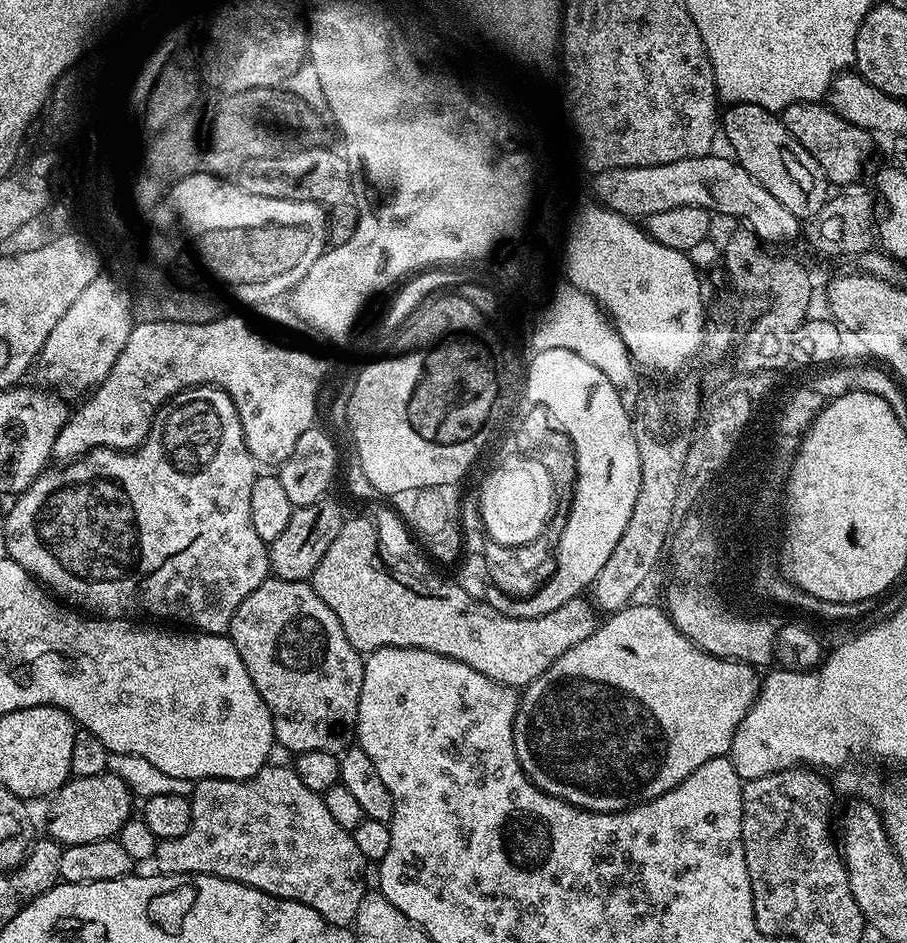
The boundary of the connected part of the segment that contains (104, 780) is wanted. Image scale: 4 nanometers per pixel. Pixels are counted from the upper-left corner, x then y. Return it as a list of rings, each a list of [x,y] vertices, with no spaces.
[[[106,771],[101,776],[90,778],[72,776],[54,793],[50,803],[47,835],[60,845],[67,846],[115,837],[133,815],[134,797],[122,778]]]

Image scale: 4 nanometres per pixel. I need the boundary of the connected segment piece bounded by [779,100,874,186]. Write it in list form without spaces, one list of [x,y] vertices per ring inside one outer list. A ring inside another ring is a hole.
[[[794,102],[786,106],[783,112],[779,113],[780,120],[798,138],[802,146],[822,166],[826,174],[829,185],[852,184],[864,172],[864,167],[868,164],[868,159],[872,156],[873,133],[867,128],[854,126],[848,120],[844,120],[833,112],[824,102]]]

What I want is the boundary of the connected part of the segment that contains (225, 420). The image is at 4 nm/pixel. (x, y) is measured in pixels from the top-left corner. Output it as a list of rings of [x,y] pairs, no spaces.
[[[219,390],[209,393],[209,396],[196,396],[193,400],[181,399],[161,408],[152,420],[144,443],[131,454],[121,454],[115,450],[97,450],[63,466],[56,466],[56,469],[53,467],[39,476],[25,492],[19,493],[13,499],[16,501],[4,520],[4,544],[8,547],[7,555],[11,560],[18,562],[18,566],[35,576],[45,589],[51,590],[61,601],[85,613],[95,614],[113,622],[136,622],[139,621],[136,620],[139,616],[153,616],[156,619],[153,621],[156,622],[173,620],[176,624],[189,624],[192,627],[189,629],[200,634],[225,635],[228,627],[232,625],[238,606],[242,606],[242,602],[246,602],[246,598],[250,598],[250,594],[254,594],[254,590],[258,590],[258,586],[262,586],[262,582],[269,579],[269,545],[265,544],[262,538],[258,538],[254,531],[254,522],[250,522],[250,490],[258,475],[258,465],[248,453],[236,407],[226,393]]]

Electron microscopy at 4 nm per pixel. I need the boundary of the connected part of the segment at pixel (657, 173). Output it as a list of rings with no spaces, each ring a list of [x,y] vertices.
[[[709,154],[698,158],[682,158],[662,166],[638,166],[637,168],[606,168],[595,173],[595,199],[604,207],[629,218],[647,218],[662,214],[662,210],[674,210],[674,206],[698,206],[710,213],[733,216],[743,222],[748,230],[768,246],[783,240],[801,239],[802,221],[758,178],[746,174],[742,165],[727,155]]]

